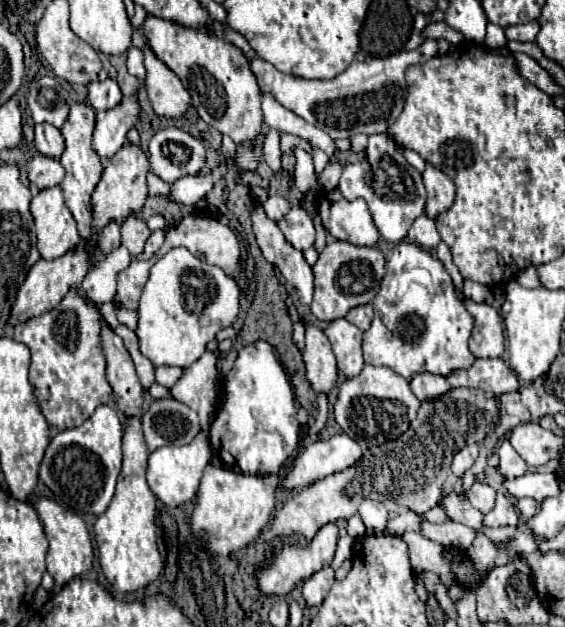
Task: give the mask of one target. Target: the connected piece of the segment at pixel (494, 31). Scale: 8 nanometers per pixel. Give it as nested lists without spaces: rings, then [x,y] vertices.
[[[488,23],[488,29],[486,29],[486,47],[494,49],[494,47],[502,47],[502,45],[506,45],[504,29],[500,25]]]

